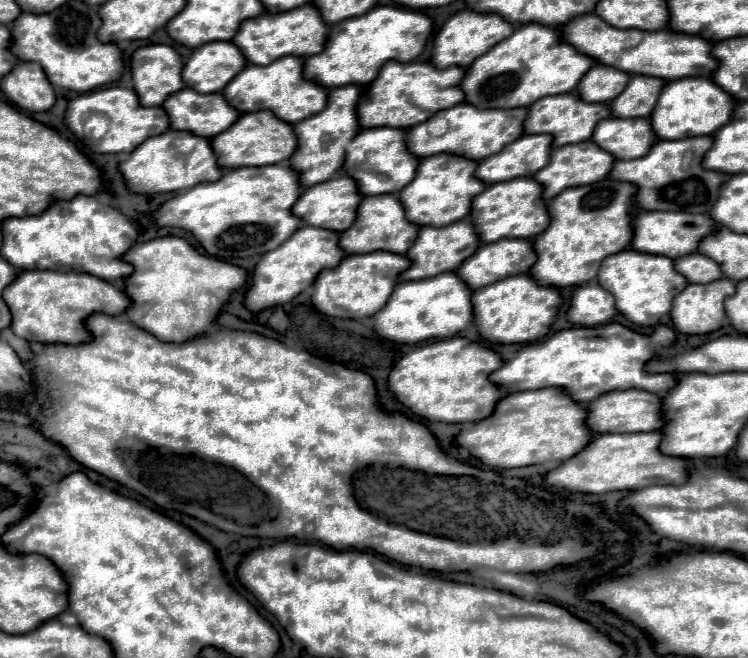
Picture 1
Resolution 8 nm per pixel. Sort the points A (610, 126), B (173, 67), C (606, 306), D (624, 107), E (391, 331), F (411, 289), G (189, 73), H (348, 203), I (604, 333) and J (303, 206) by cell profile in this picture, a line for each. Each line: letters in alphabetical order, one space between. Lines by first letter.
A
B
C
D
E F
G
H J
I

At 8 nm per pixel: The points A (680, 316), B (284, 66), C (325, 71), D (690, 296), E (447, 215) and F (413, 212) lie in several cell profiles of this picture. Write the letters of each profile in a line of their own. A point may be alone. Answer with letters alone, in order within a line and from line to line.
A D
B
C
E F

